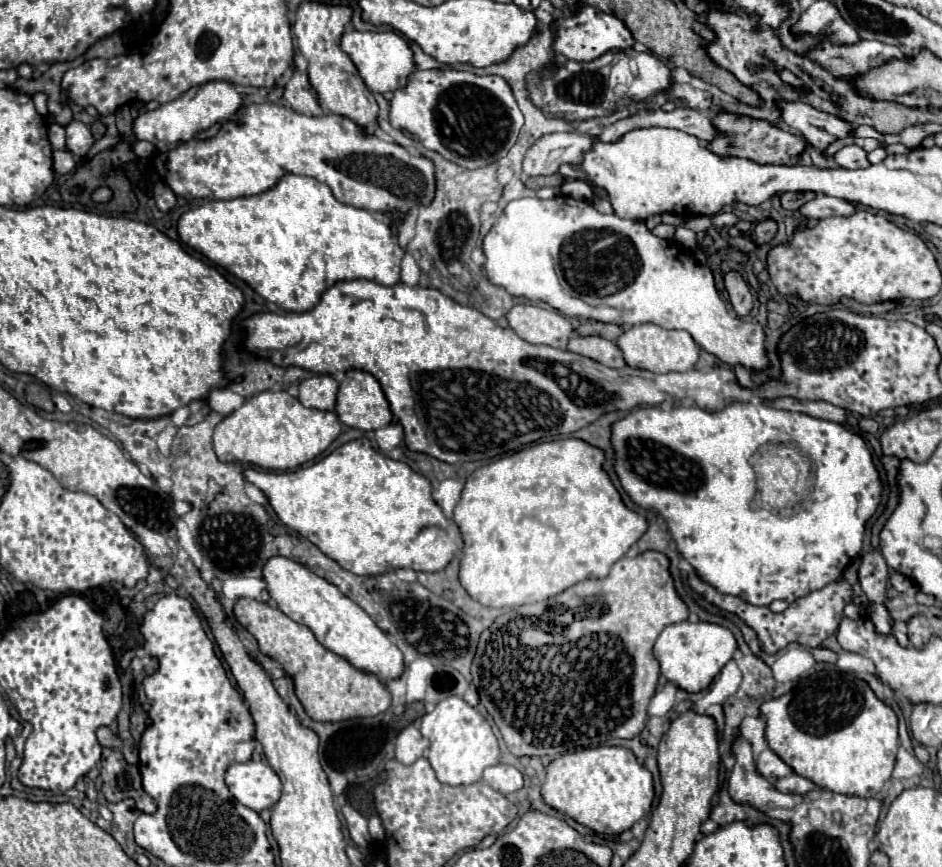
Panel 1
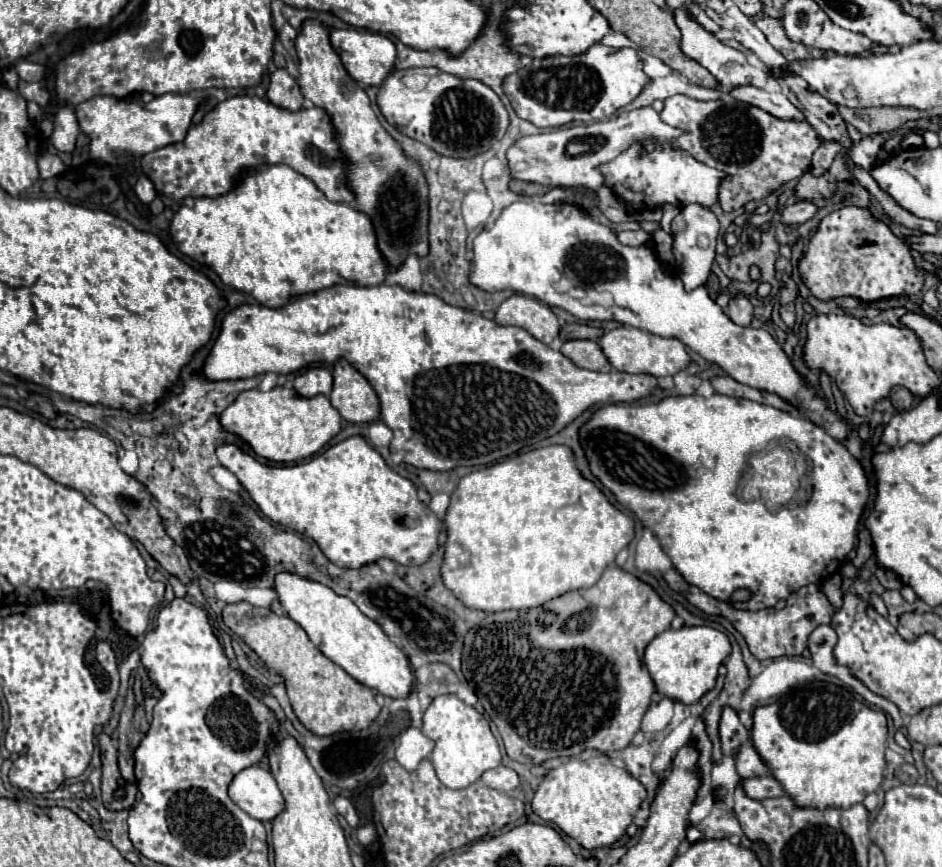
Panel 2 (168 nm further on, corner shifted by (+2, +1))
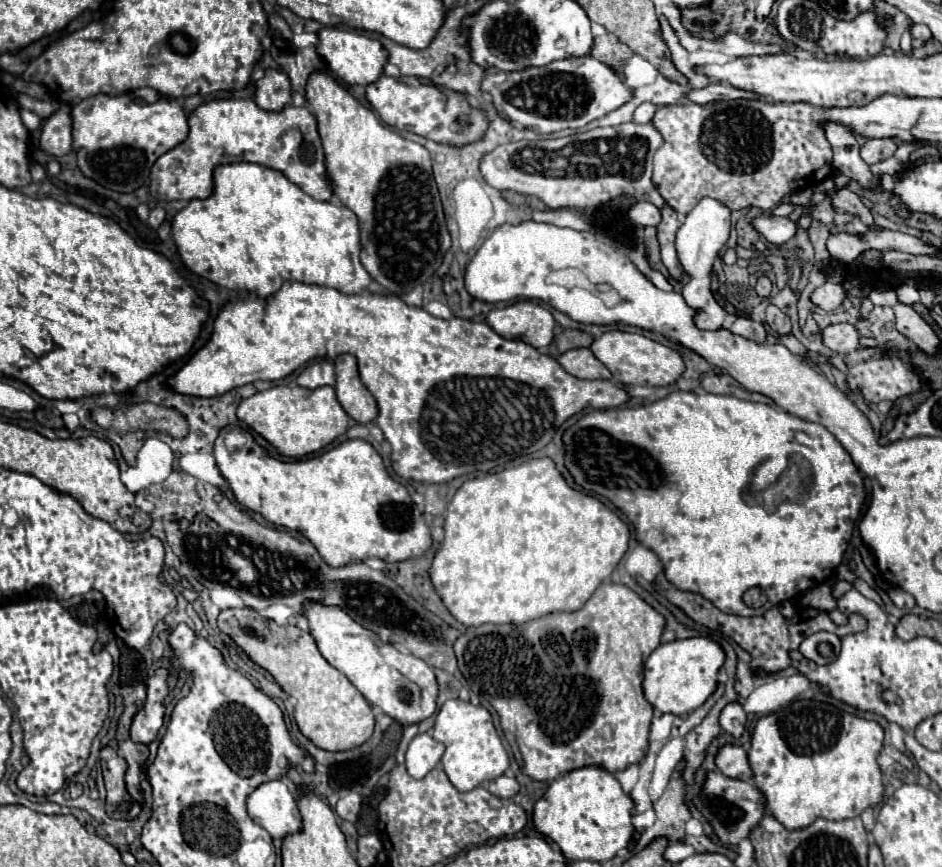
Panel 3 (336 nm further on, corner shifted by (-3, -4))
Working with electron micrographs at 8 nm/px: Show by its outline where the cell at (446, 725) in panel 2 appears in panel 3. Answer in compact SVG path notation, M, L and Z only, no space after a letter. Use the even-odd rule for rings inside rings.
M461 699L445 701L441 711L437 713L433 737L447 747L441 761L443 761L449 781L459 791L471 791L483 781L497 779L509 767L509 757L495 731L491 713L481 705L471 705Z

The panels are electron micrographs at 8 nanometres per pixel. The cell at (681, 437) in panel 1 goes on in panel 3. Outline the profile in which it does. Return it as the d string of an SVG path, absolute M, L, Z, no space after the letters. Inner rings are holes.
M673 391L665 399L659 399L655 403L643 405L643 407L593 411L593 413L583 415L577 423L573 423L571 427L565 429L563 445L565 445L565 467L571 473L573 481L579 487L593 491L597 495L603 495L613 503L614 508L626 517L630 525L633 525L637 541L643 547L653 549L653 553L661 559L665 577L675 587L679 587L683 591L699 593L705 599L709 599L719 611L733 613L733 615L745 615L745 617L763 615L767 609L771 609L787 599L793 599L795 595L815 587L817 583L827 581L833 575L833 571L837 569L837 565L843 561L843 555L845 555L845 549L847 549L847 543L849 543L849 537L851 537L851 531L855 525L855 517L859 517L859 511L865 501L863 477L861 477L859 469L855 467L855 463L851 461L851 457L843 449L843 445L823 425L803 421L803 419L793 417L785 411L777 411L769 405L743 401L743 399L729 397L729 395L713 395L713 393L695 395L689 391ZM791 455L799 455L799 459L807 459L807 463L811 463L811 491L807 491L807 499L799 499L799 503L779 503L779 507L775 507L775 511L767 511L767 507L759 507L759 503L749 505L747 499L743 499L745 493L763 491L763 487L767 487L767 475L783 475L783 471L787 471L787 459L791 459ZM751 587L761 587L769 597L769 601L759 609L751 609L743 603L743 593Z

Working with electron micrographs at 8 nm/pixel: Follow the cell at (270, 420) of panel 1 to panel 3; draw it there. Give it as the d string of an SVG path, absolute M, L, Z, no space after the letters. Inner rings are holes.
M299 385L271 387L245 399L237 409L237 417L287 457L305 457L309 453L315 453L327 447L335 437L343 435L349 427L349 415L339 405L335 387L329 385L317 389L305 389Z

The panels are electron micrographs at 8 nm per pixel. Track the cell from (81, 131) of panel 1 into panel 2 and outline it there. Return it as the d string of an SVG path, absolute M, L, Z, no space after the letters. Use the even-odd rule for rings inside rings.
M60 106L54 116L54 134L52 144L58 152L74 152L76 138L80 134L78 118L70 106Z

